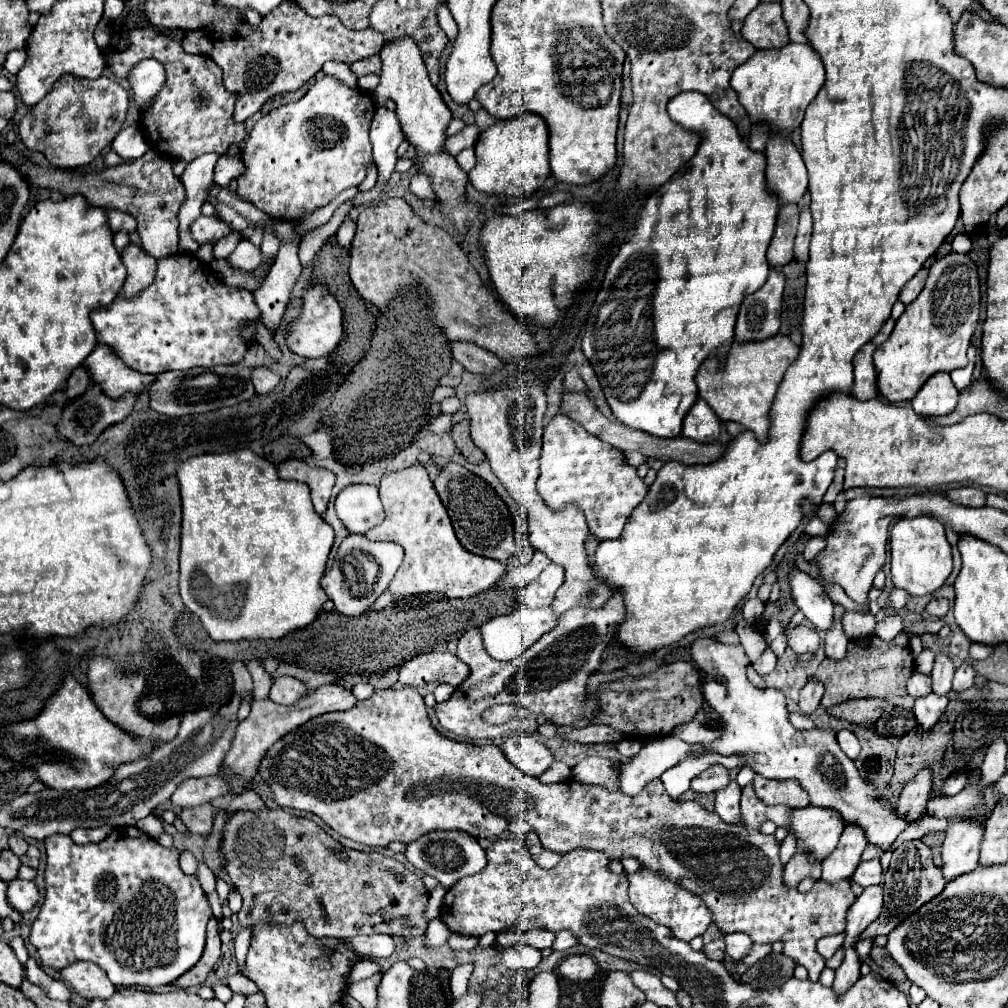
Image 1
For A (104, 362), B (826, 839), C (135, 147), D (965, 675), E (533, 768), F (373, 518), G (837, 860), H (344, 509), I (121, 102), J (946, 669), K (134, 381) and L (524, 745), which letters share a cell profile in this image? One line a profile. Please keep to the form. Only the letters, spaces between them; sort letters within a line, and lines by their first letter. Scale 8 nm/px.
A K
B
C
D
E L
F H
G
I
J

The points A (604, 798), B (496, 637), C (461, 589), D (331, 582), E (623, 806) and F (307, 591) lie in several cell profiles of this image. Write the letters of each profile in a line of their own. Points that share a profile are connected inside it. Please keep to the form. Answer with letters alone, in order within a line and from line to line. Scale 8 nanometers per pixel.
A E
B
C
D
F

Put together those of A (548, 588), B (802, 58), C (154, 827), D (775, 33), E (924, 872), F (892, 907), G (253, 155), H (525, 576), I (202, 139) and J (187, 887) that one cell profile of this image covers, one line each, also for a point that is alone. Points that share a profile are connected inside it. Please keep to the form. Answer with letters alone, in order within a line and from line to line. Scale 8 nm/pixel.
A
B
C
D
E F
G
H
I
J

